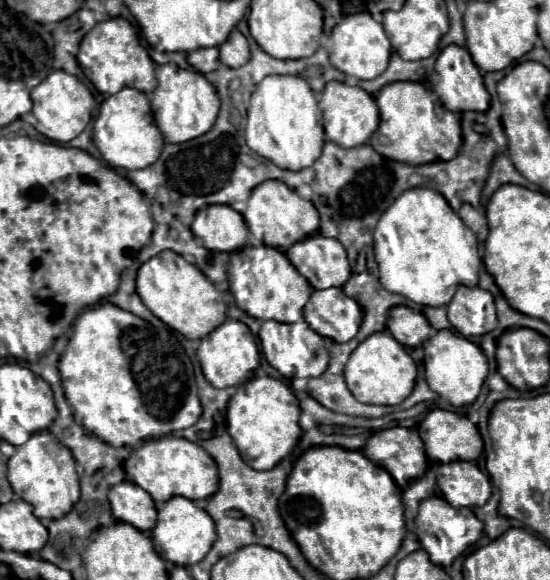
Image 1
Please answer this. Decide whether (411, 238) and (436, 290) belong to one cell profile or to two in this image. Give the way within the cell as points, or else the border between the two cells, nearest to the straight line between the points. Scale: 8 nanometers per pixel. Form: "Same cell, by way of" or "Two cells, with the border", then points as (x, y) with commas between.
Same cell, by way of (424, 277)

